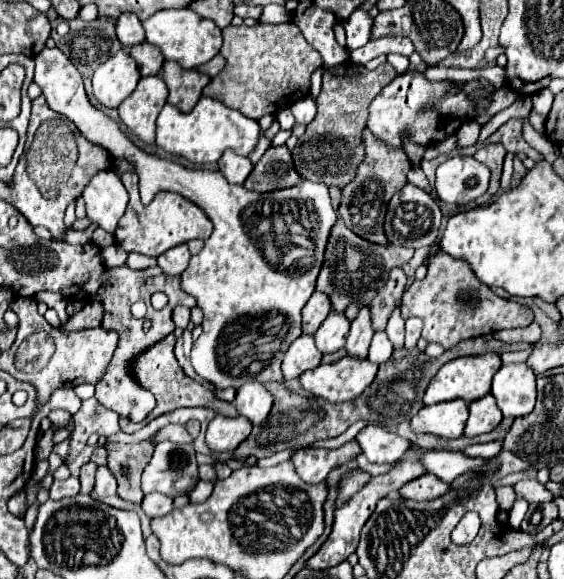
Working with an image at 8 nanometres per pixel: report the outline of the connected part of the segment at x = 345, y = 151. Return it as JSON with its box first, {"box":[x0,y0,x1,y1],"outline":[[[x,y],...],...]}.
{"box":[292,63,396,185],"outline":[[[384,63],[374,71],[368,71],[362,65],[338,65],[324,71],[322,91],[316,97],[318,113],[314,121],[306,127],[306,133],[298,139],[296,149],[292,151],[294,165],[300,169],[300,175],[308,181],[320,181],[326,185],[346,185],[356,173],[356,165],[364,159],[362,147],[362,129],[368,117],[370,101],[396,77],[392,65]]]}

